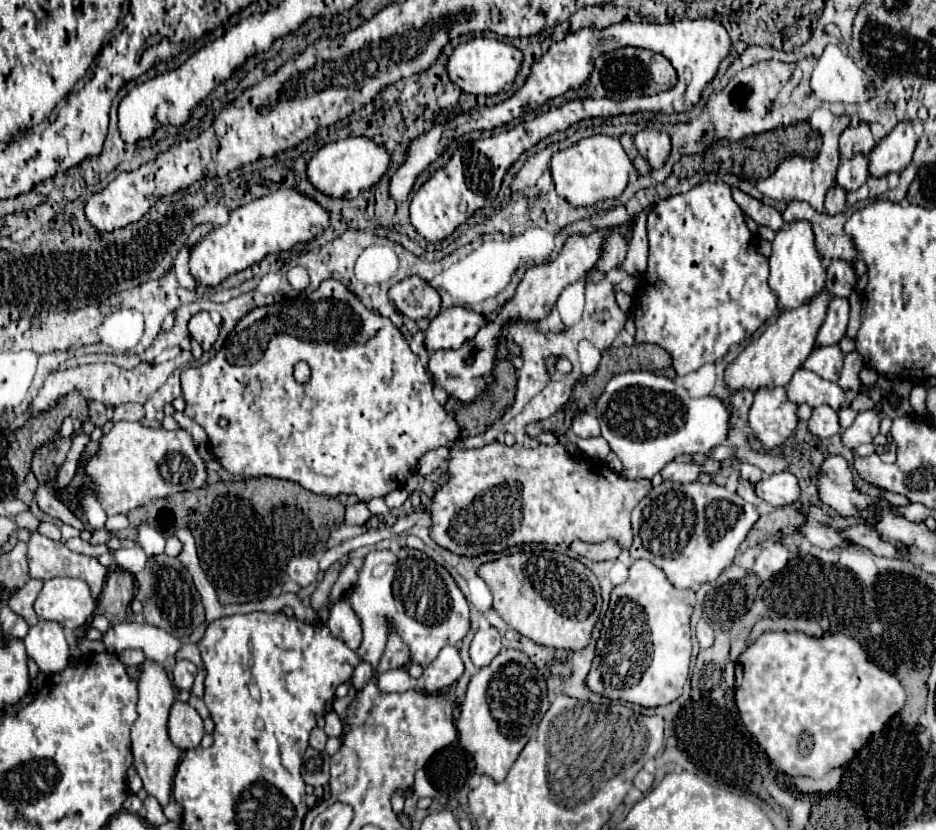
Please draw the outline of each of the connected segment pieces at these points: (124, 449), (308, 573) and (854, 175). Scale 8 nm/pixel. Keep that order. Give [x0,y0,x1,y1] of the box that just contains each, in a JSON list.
[[87,421,205,515],[287,555,319,587],[837,155,869,191]]

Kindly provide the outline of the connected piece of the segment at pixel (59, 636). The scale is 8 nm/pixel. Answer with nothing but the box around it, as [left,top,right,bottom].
[23,621,69,675]

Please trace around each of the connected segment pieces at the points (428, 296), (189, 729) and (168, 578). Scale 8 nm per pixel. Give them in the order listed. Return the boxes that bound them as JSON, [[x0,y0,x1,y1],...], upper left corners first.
[[389,277,441,319],[169,701,203,751],[135,555,205,639]]

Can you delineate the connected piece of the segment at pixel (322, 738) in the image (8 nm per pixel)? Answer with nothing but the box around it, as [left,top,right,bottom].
[309,727,327,751]

